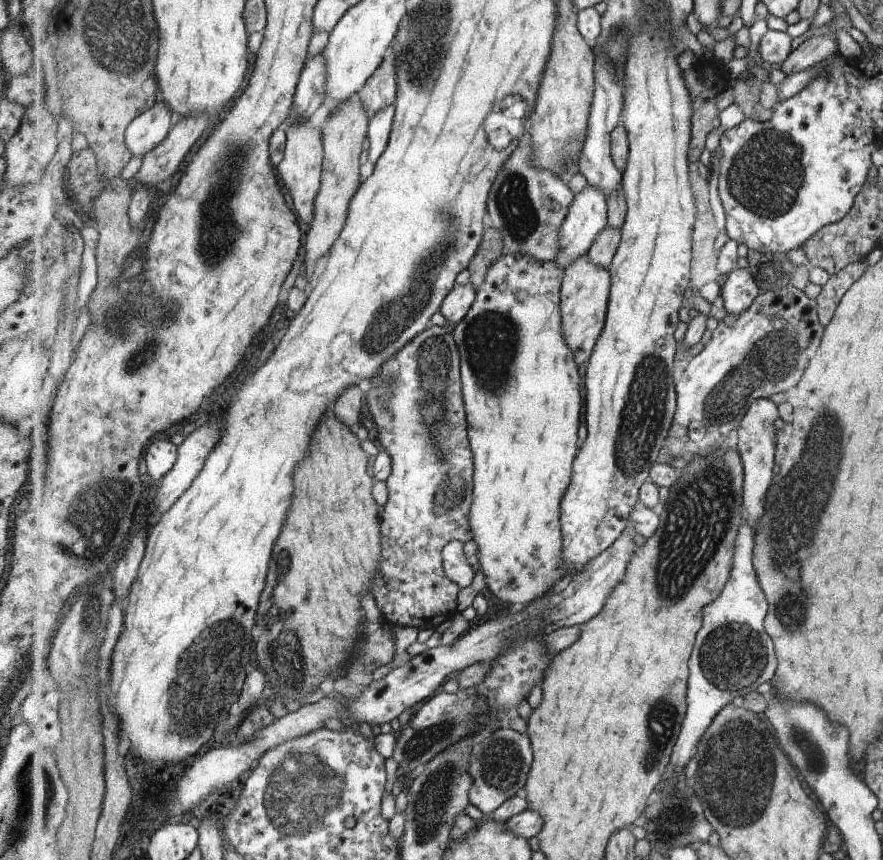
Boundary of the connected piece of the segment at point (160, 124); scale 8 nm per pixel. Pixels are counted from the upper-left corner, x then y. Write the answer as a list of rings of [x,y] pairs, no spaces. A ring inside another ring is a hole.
[[[159,98],[148,112],[141,114],[126,131],[126,146],[135,157],[145,157],[158,148],[170,134],[177,117]]]

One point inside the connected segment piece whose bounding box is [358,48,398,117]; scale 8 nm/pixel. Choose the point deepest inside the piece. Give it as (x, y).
(381, 91)

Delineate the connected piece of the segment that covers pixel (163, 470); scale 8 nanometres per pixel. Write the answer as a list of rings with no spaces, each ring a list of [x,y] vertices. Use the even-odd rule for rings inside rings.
[[[157,438],[146,451],[145,461],[153,480],[161,482],[177,465],[178,447],[171,440]]]

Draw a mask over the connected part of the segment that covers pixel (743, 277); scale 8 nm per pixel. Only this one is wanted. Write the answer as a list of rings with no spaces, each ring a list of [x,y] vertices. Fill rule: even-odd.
[[[736,268],[727,276],[720,292],[724,309],[729,315],[743,315],[752,308],[755,300],[762,294],[762,289],[754,281],[749,268]]]

